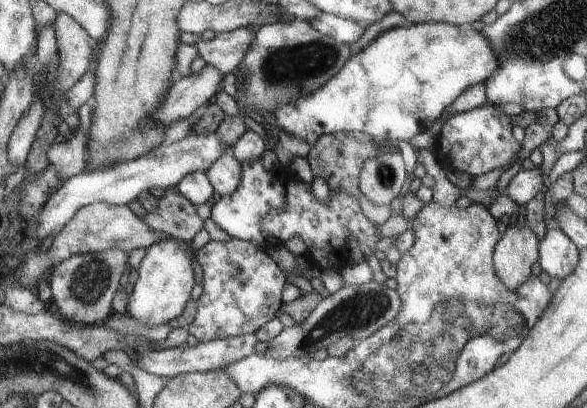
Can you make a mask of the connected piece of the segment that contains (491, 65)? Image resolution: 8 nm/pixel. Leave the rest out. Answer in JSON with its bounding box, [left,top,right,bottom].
[275,22,501,145]

